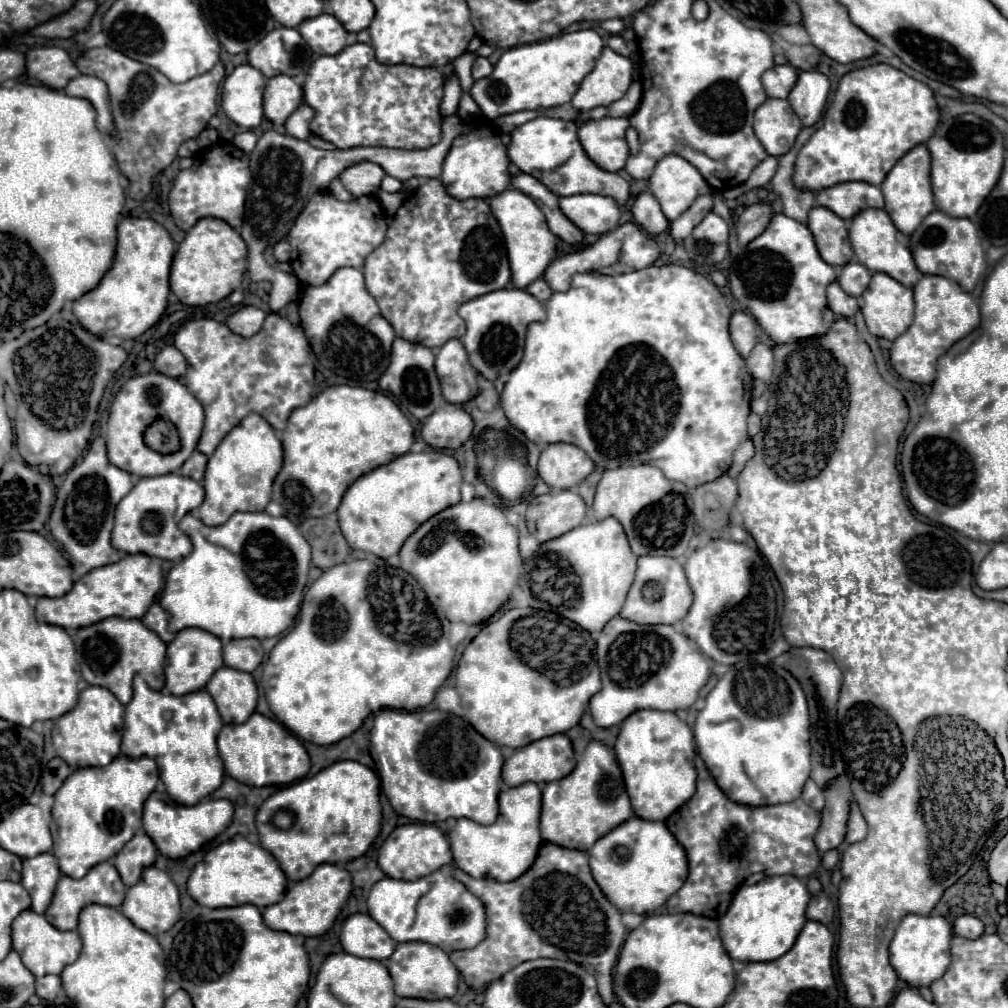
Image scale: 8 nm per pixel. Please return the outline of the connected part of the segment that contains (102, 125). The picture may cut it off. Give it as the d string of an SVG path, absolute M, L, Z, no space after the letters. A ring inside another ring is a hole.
M80 74L70 84L64 88L68 96L78 96L88 100L96 108L96 126L100 132L110 132L112 130L112 112L110 112L110 98L106 84L94 76Z

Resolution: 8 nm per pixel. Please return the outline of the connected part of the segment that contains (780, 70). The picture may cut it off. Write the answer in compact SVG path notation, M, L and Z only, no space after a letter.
M784 64L784 66L774 66L770 70L766 70L762 74L762 86L766 96L774 96L774 98L786 98L792 90L792 86L796 84L798 72L796 68Z

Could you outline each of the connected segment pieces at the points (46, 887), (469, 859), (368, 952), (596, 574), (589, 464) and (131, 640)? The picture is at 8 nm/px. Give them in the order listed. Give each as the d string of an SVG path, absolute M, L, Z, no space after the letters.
M38 854L34 858L24 860L22 870L22 886L28 890L32 898L32 910L38 914L44 914L48 908L56 882L60 880L60 868L52 854Z
M522 784L500 792L500 816L494 824L482 826L472 820L460 818L454 830L448 834L454 864L474 878L494 878L498 882L510 882L522 876L534 864L538 848L542 844L538 830L540 816L540 786Z
M352 914L346 918L340 944L346 954L372 960L386 960L396 948L396 942L368 914Z
M606 518L596 524L578 526L556 540L544 542L526 562L524 580L534 596L528 604L556 612L596 634L606 626L606 620L618 616L634 580L636 560L618 520Z
M550 444L538 460L538 476L552 490L574 488L590 472L594 472L594 462L574 444Z
M106 618L98 624L80 628L76 634L76 650L84 678L92 686L108 688L122 704L128 704L132 698L134 674L142 674L146 684L154 690L164 688L164 656L166 644L150 632L140 620L122 620Z

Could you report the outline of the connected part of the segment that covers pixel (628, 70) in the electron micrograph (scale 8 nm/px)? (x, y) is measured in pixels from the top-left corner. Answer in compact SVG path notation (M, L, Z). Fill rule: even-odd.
M604 48L594 70L582 80L578 92L572 98L572 108L588 112L596 106L608 106L620 100L632 82L634 64L630 58L616 54L612 48Z

